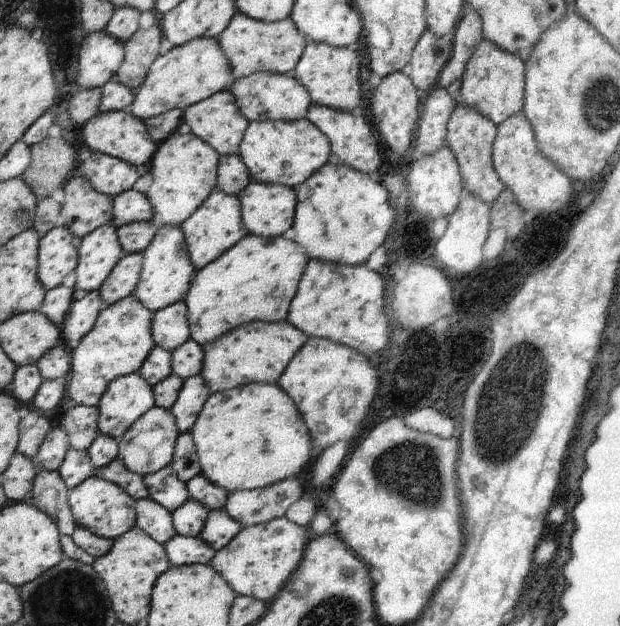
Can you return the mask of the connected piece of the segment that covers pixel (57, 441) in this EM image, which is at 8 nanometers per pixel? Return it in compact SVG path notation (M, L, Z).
M61 425L54 428L44 440L43 446L40 446L39 454L36 456L39 470L58 471L70 449L67 432Z

